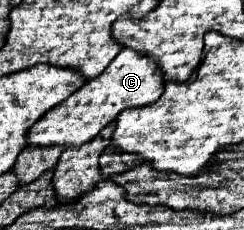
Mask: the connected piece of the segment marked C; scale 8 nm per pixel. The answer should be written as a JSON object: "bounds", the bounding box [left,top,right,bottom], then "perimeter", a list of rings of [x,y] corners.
{"bounds":[27,49,163,147],"perimeter":[[[123,49],[99,77],[89,79],[79,91],[49,109],[49,113],[31,127],[27,141],[35,147],[79,147],[95,139],[99,131],[105,125],[113,123],[123,109],[157,101],[163,93],[163,85],[163,73],[159,73],[159,65],[155,65],[151,57],[143,57],[143,53],[135,53],[133,49]]]}

